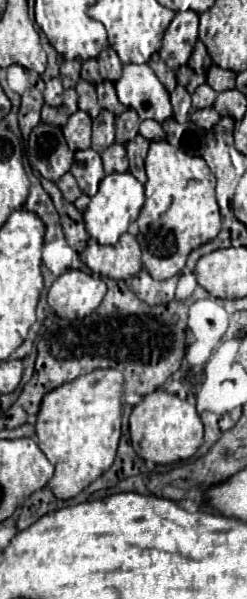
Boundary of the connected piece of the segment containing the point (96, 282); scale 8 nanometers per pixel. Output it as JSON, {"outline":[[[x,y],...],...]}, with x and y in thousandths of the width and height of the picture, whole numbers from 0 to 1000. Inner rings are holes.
{"outline":[[[283,449],[211,472],[194,486],[194,509],[251,533],[340,533],[405,509],[429,482],[437,479],[413,466]]]}

